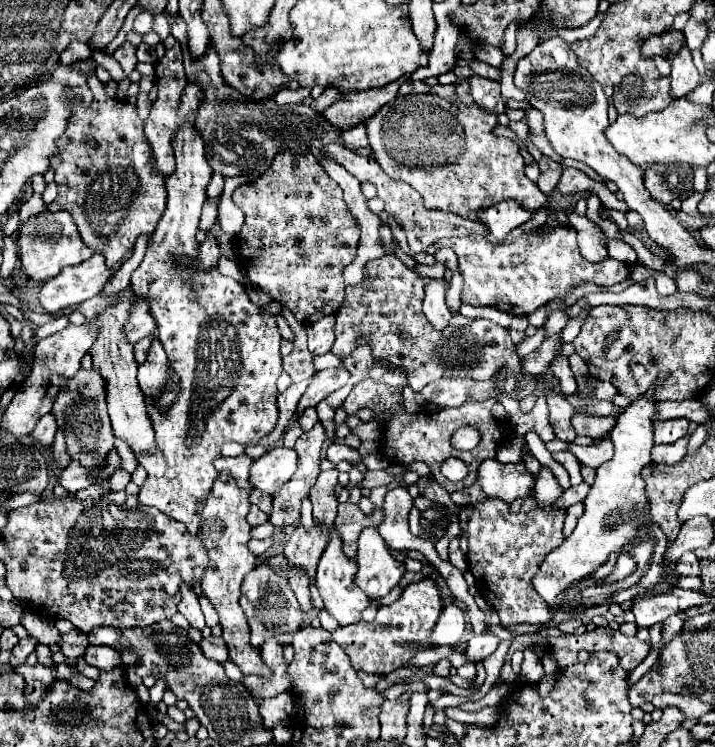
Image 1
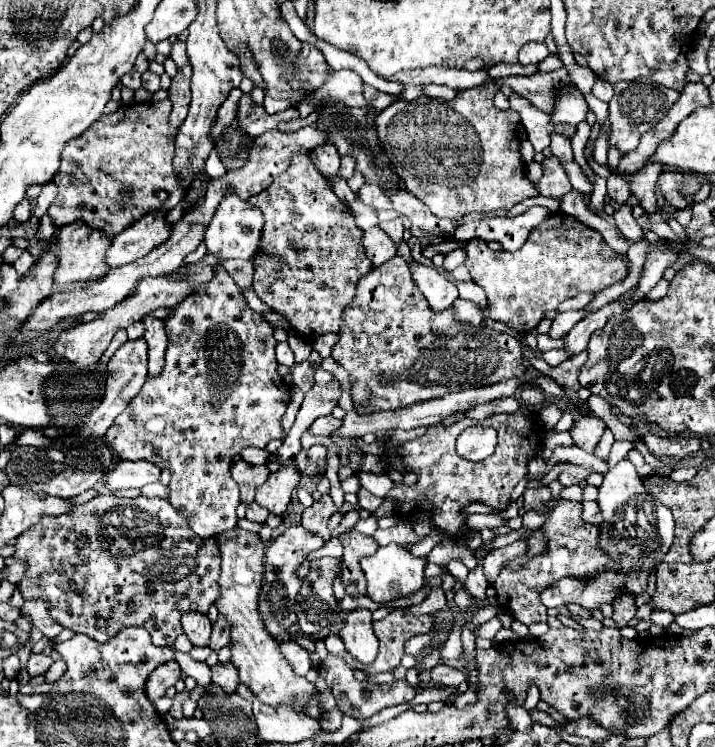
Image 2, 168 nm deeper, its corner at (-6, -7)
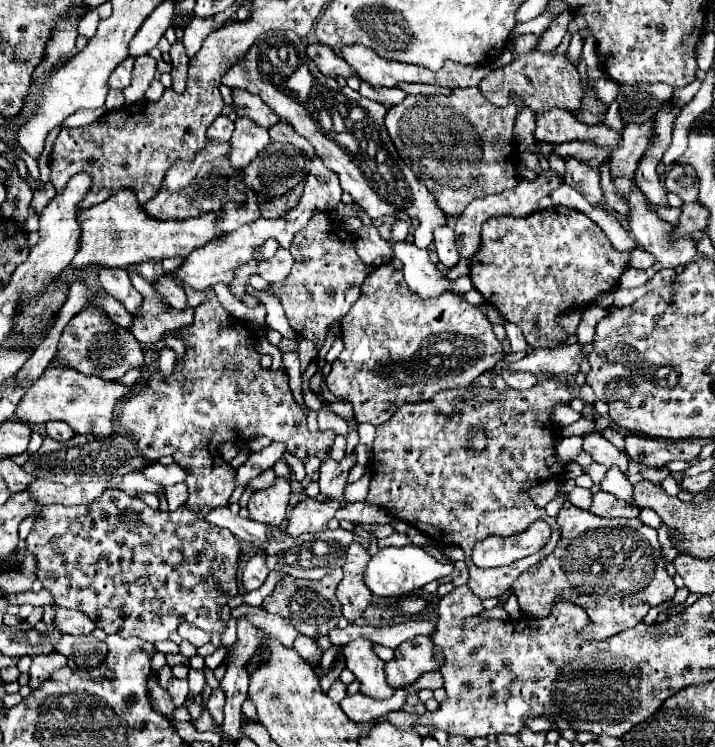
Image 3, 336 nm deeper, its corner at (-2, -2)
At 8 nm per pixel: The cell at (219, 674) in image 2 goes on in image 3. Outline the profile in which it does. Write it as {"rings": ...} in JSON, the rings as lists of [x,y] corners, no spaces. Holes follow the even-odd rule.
{"rings":[[[217,687],[217,689],[213,689],[213,693],[211,693],[209,701],[207,701],[207,709],[209,709],[209,713],[213,715],[213,719],[219,725],[223,721],[223,705],[225,705],[225,695],[223,695],[223,689]]]}

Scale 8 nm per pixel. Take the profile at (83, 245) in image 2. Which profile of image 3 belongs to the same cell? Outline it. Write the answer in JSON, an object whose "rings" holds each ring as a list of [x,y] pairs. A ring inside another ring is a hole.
{"rings":[[[117,191],[111,199],[87,209],[77,215],[81,237],[79,251],[71,263],[75,269],[85,267],[129,267],[147,259],[165,259],[165,257],[187,257],[193,249],[203,247],[211,239],[219,237],[221,231],[215,227],[215,213],[201,215],[199,219],[185,221],[155,221],[141,211],[141,205],[131,191]]]}

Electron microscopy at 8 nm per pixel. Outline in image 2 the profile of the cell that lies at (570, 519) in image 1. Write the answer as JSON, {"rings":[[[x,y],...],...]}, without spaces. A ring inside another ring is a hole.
{"rings":[[[583,502],[583,520],[593,522],[593,524],[601,524],[603,516],[599,512],[599,504],[597,502]]]}

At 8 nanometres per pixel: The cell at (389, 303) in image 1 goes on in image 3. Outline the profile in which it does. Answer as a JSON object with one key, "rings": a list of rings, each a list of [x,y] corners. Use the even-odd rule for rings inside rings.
{"rings":[[[395,257],[389,263],[375,267],[363,281],[361,297],[341,319],[341,339],[345,349],[337,361],[333,361],[331,373],[327,375],[329,393],[351,401],[355,419],[359,423],[369,421],[371,425],[385,423],[405,403],[423,403],[439,391],[467,387],[473,379],[503,361],[505,355],[481,305],[471,305],[451,291],[433,299],[417,297],[407,289],[401,263]]]}

